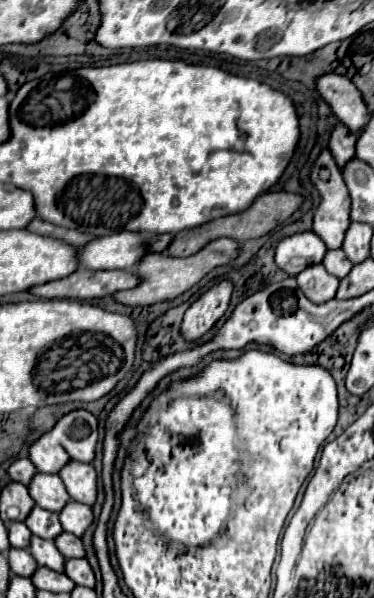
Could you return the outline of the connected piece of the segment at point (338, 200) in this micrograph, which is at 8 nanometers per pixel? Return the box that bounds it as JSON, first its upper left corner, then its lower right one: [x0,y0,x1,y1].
[310,149,350,249]

